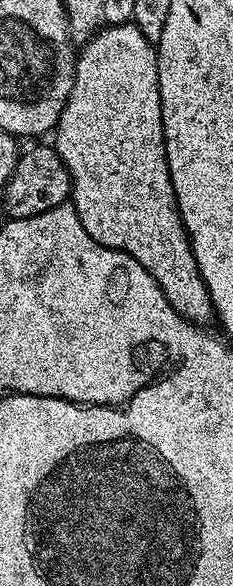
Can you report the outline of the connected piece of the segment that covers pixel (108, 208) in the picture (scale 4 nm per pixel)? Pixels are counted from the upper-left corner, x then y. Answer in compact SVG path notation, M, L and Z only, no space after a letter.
M127 21L95 31L81 47L74 64L74 84L52 140L70 174L70 199L76 213L88 237L105 247L126 251L136 262L144 265L176 313L199 325L209 324L209 319L211 322L215 318L214 307L178 212L166 160L155 44L150 43L133 22Z

